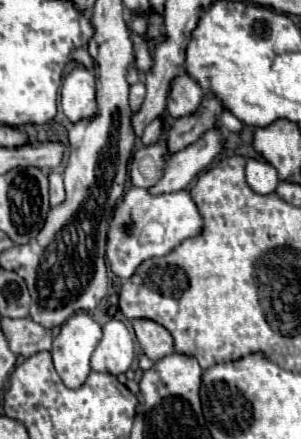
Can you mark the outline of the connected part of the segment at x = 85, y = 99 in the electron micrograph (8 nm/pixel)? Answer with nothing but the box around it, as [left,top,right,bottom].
[61,66,97,122]

